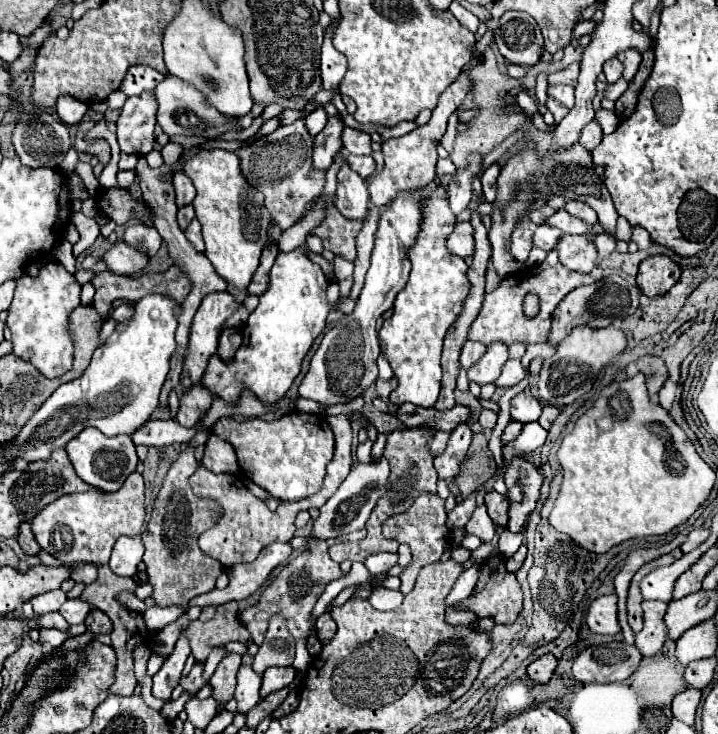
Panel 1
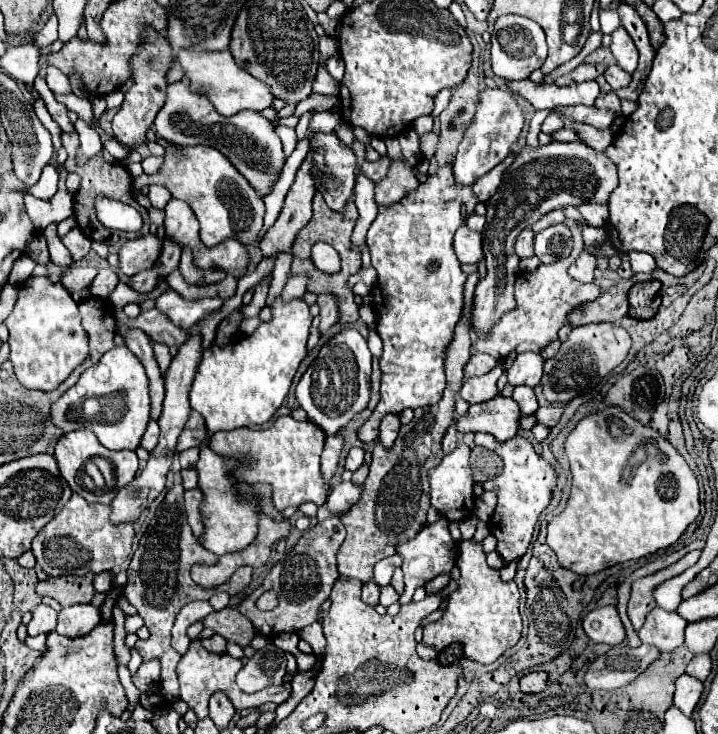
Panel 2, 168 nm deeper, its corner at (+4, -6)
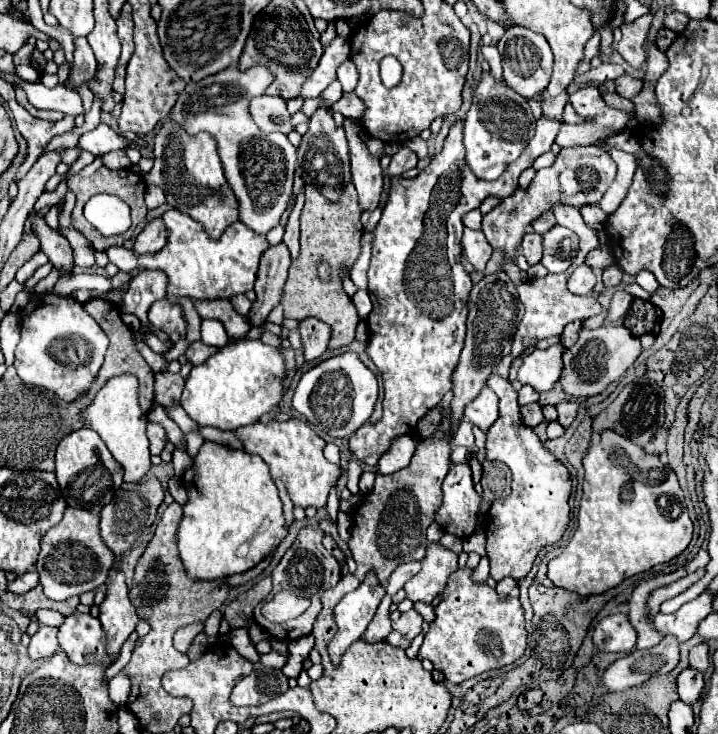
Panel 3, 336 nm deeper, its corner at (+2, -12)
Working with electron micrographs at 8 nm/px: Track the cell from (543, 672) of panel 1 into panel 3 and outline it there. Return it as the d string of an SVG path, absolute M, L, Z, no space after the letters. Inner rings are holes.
M531 688L531 690L525 690L525 692L519 696L517 706L519 706L521 710L529 710L529 708L537 706L541 700L543 700L543 690L539 690L539 688Z

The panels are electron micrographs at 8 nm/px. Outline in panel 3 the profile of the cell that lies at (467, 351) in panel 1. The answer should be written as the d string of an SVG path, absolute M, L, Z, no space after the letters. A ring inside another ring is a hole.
M493 372L487 386L499 396L499 418L487 430L485 452L489 460L507 464L513 474L511 494L507 498L493 500L487 514L487 556L491 562L491 576L497 582L505 576L521 580L531 570L537 552L543 546L557 542L567 530L571 478L567 468L545 448L537 434L521 424L517 392L513 390L511 382Z

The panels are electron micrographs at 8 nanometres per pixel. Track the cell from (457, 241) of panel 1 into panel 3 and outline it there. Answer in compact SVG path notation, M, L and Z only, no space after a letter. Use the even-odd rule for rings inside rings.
M465 228L461 246L463 246L463 256L475 266L475 270L483 270L493 252L489 242L485 240L485 234L481 230L475 232L475 230Z

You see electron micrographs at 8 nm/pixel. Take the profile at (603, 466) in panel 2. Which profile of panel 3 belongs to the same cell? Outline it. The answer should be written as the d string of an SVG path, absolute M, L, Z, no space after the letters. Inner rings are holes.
M603 430L601 440L589 446L587 454L583 456L583 498L579 508L579 526L563 548L559 556L549 560L549 580L559 584L559 588L569 588L571 592L587 594L601 594L625 578L645 572L655 564L669 562L677 554L681 554L693 538L693 522L687 512L685 494L679 486L677 474L663 466L659 456L647 454L639 448L633 440L617 434L615 430Z

